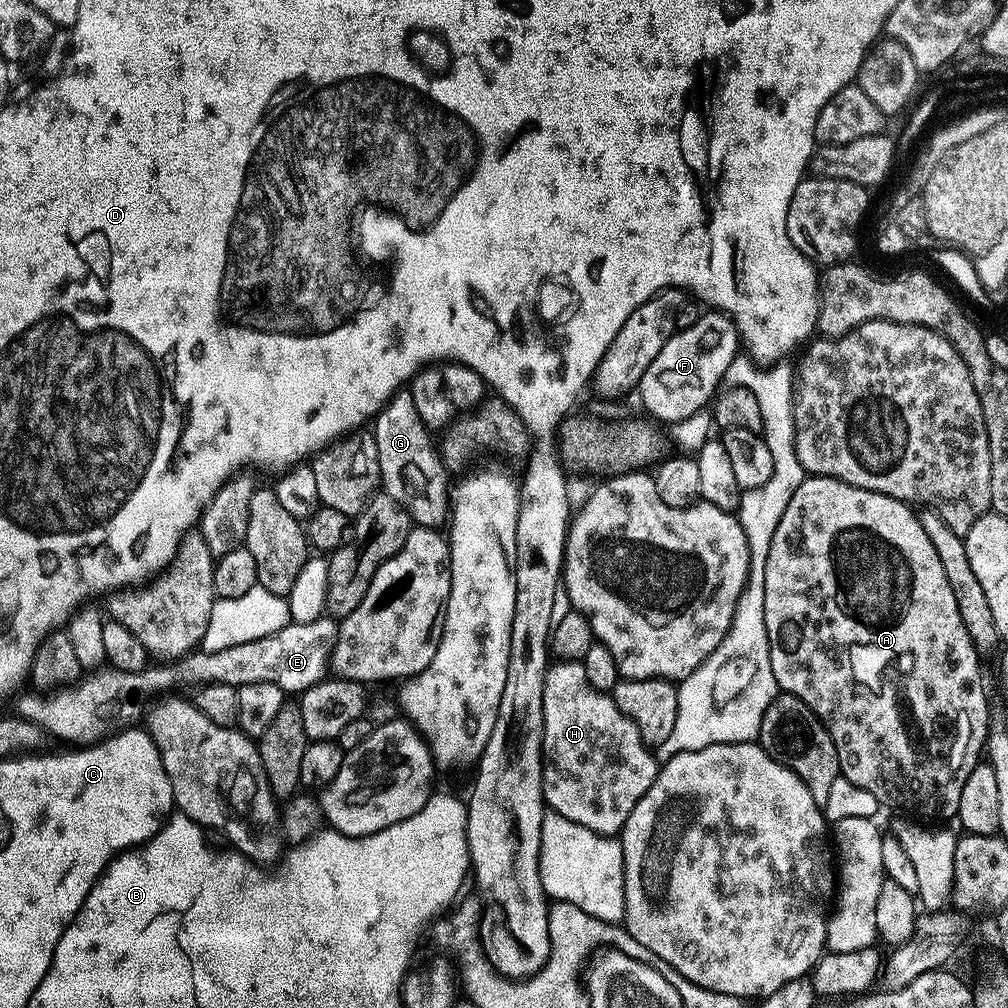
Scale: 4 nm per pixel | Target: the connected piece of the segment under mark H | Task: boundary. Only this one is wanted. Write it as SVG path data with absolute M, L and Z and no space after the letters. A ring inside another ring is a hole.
M556 660L549 663L546 682L544 683L544 802L551 811L562 814L562 818L570 818L570 822L578 822L578 826L586 826L586 830L594 830L599 836L615 837L624 831L626 818L630 818L630 810L638 806L638 798L650 790L654 778L660 773L660 764L656 753L645 744L638 726L632 719L618 708L607 691L595 689L587 680L586 670L579 660Z

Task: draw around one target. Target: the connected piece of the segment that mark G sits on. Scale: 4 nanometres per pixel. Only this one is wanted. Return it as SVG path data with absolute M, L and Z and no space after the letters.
M397 390L387 404L374 417L374 435L378 446L378 466L381 485L387 486L391 480L404 480L398 491L398 498L411 513L417 525L436 528L445 523L450 512L450 473L440 459L433 433L422 422L414 406L411 391Z

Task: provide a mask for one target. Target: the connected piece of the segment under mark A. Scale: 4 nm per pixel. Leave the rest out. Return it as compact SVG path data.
M809 475L802 486L794 490L794 498L790 498L786 511L782 513L782 522L778 522L778 530L774 530L770 554L766 554L766 634L770 666L774 670L777 689L790 692L806 702L812 713L824 721L830 738L834 738L834 750L838 750L841 776L854 782L854 786L862 786L862 790L870 790L881 806L888 807L889 804L892 808L905 808L908 811L905 813L917 817L952 818L959 810L962 786L966 786L970 770L981 763L988 742L988 692L984 689L984 676L980 673L981 653L970 634L966 634L966 626L962 622L962 614L958 614L954 590L950 590L950 582L946 582L946 570L942 570L938 550L934 550L934 542L926 538L919 515L911 510L903 500L850 486L829 476Z

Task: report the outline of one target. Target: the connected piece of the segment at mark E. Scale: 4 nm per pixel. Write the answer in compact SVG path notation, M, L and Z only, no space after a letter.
M324 614L319 620L305 624L289 622L282 630L254 642L242 642L242 646L230 646L218 652L193 650L175 661L176 669L149 666L142 672L123 672L111 666L100 666L81 675L71 686L22 693L16 700L14 712L22 719L36 723L49 737L57 736L60 740L72 740L68 742L73 745L87 746L105 731L104 724L120 726L128 722L123 720L131 718L132 699L135 696L140 696L143 692L160 694L173 689L170 687L178 675L196 680L195 682L200 684L239 686L250 682L274 682L274 686L278 686L285 694L304 692L325 679L337 633L337 621Z

